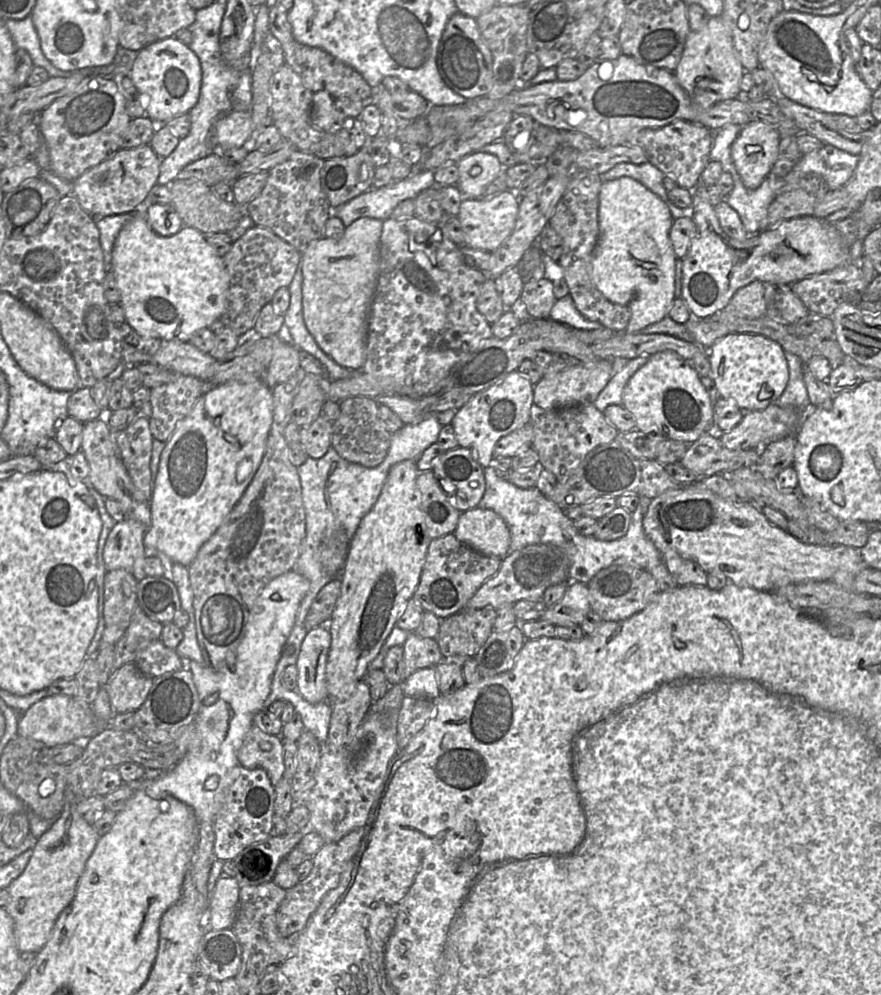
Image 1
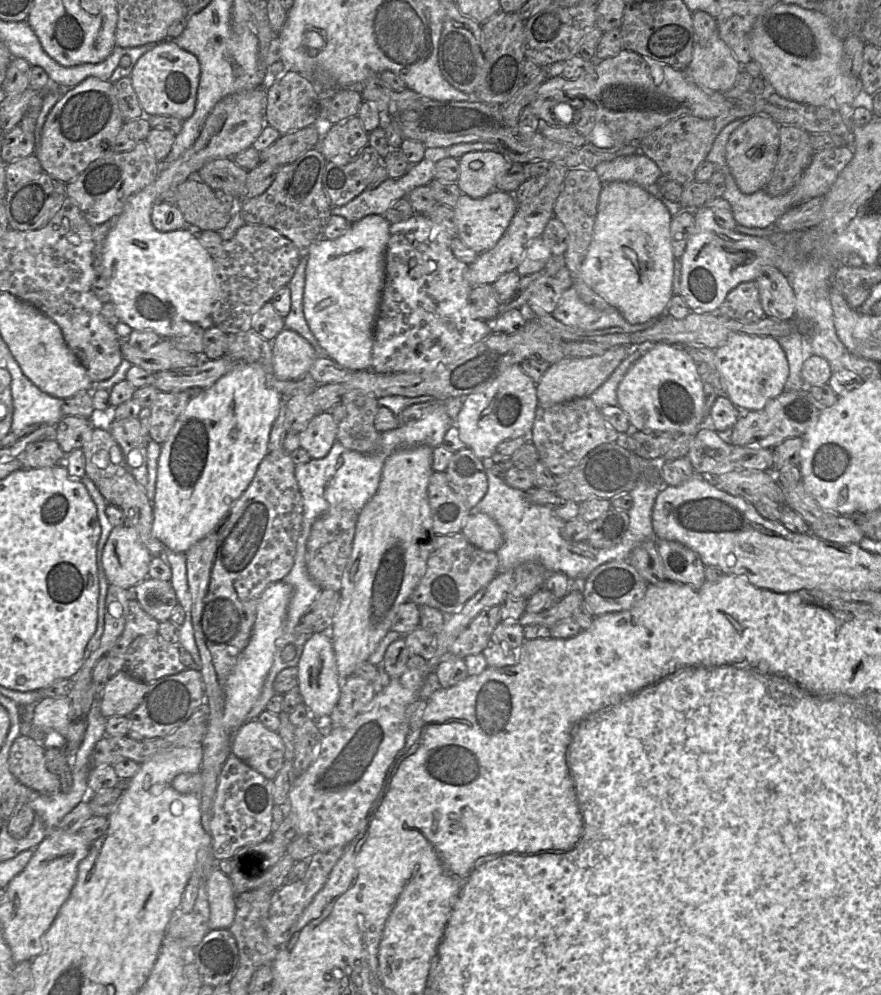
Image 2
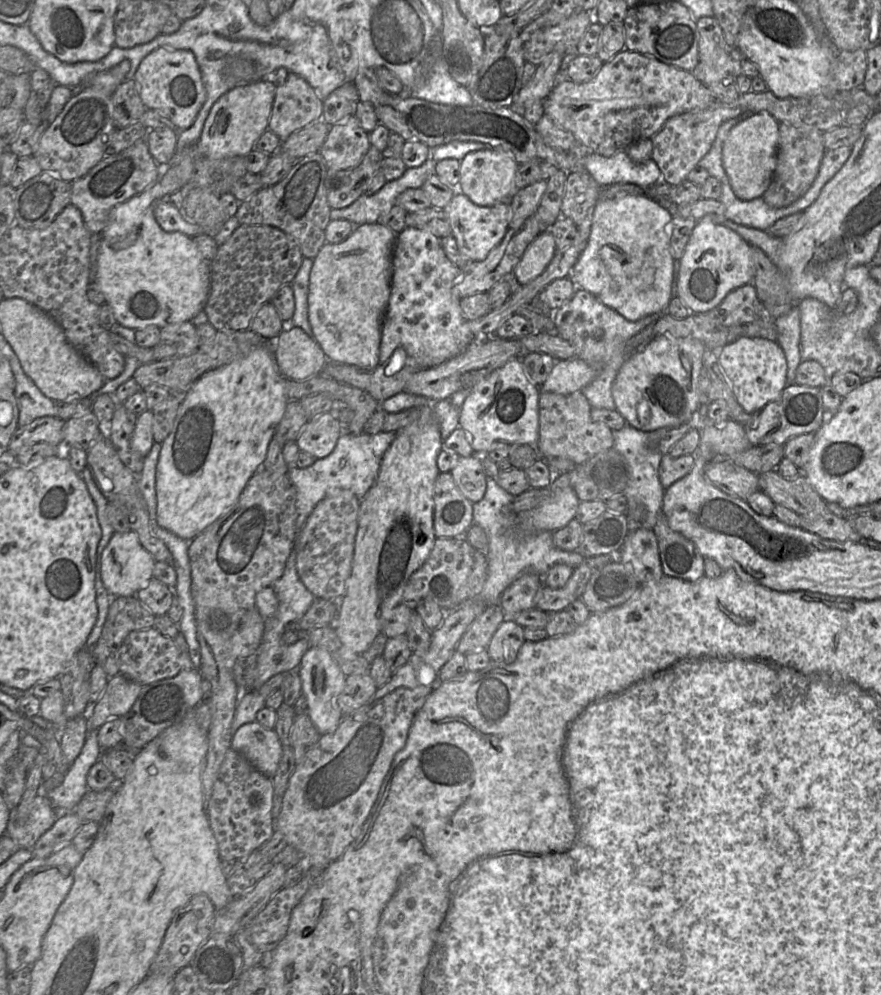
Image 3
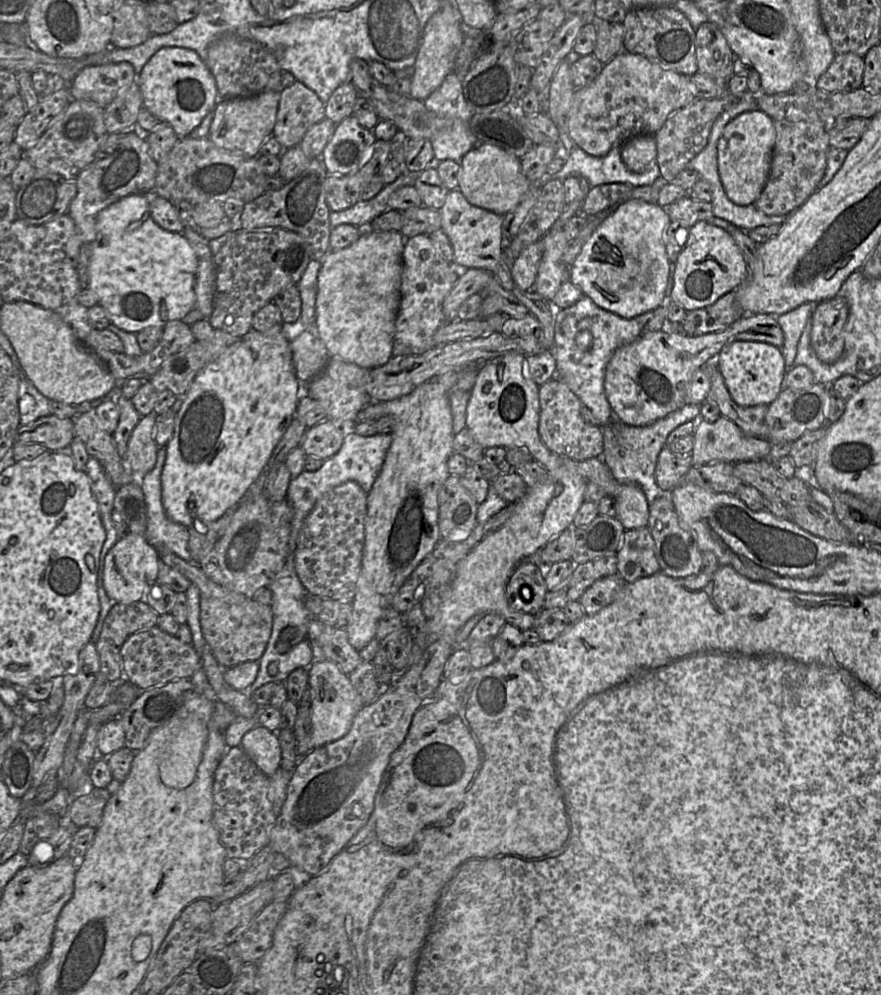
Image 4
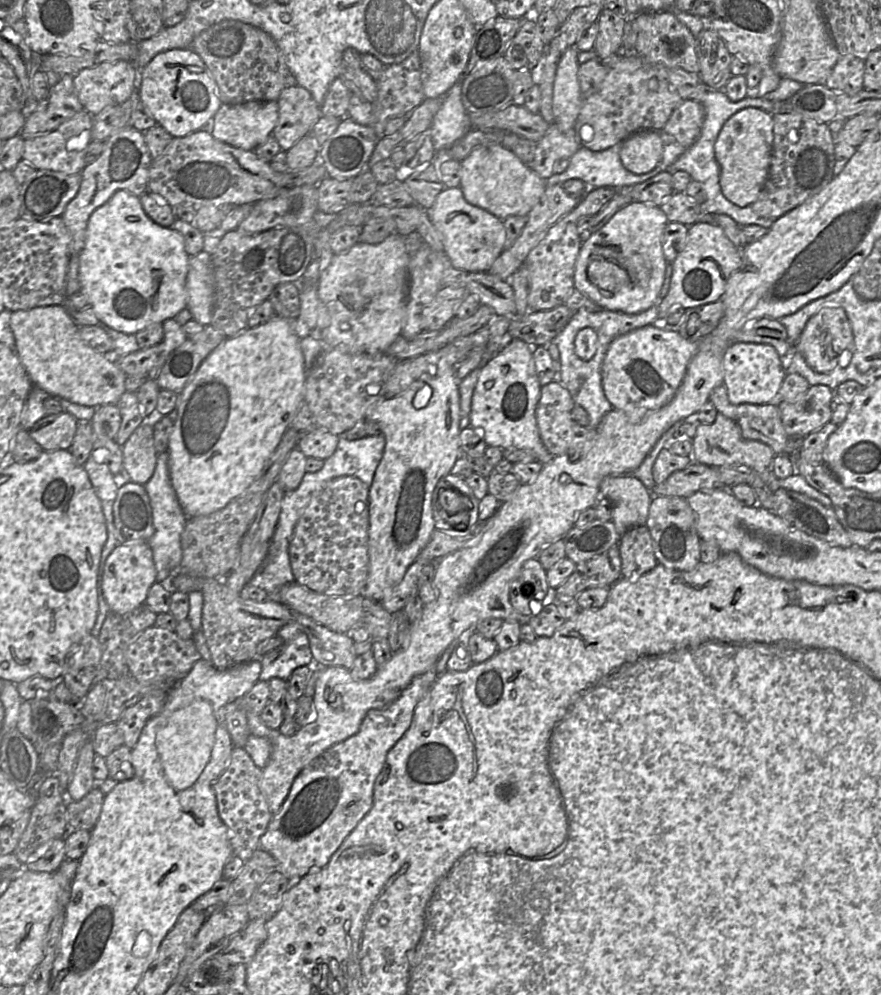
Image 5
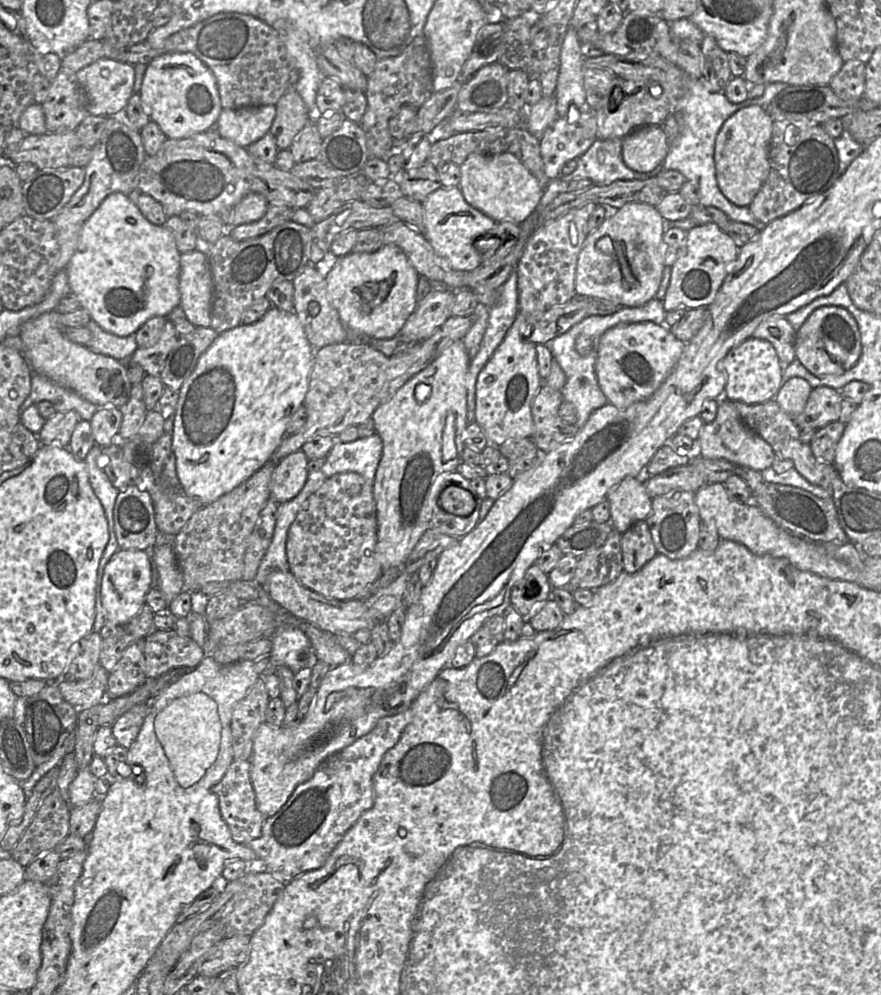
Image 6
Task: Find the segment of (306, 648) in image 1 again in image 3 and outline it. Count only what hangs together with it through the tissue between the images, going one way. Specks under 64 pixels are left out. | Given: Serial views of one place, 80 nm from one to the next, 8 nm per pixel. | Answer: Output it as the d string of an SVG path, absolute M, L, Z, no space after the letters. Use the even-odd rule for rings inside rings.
M313 646L302 657L297 671L301 678L302 694L307 698L308 715L316 729L320 735L333 733L343 719L337 701L345 687L346 675L327 650Z

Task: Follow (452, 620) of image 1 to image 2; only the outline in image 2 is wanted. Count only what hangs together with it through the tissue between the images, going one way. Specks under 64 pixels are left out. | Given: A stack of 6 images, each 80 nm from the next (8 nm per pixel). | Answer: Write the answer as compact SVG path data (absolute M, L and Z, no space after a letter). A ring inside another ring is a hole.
M500 606L482 611L453 642L449 655L464 659L468 655L482 653L500 622Z

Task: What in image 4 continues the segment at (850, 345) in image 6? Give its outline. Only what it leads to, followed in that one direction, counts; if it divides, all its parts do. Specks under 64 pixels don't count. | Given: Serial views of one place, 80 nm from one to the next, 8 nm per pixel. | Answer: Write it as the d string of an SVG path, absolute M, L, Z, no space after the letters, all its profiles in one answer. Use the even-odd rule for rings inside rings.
M836 296L816 305L811 318L811 346L821 362L834 363L843 354L843 329L848 315L845 297Z

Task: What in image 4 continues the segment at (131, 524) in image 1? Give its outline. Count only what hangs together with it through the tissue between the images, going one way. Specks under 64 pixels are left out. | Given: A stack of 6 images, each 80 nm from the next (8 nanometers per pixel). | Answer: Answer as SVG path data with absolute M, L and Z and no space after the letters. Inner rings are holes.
M129 535L118 539L104 560L103 586L114 603L130 604L143 600L147 590L157 582L159 556L144 535Z

